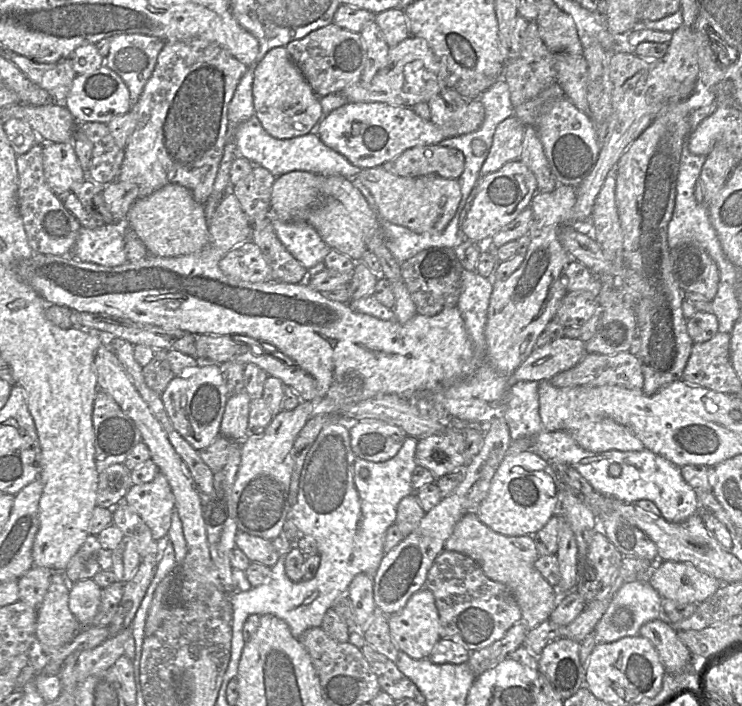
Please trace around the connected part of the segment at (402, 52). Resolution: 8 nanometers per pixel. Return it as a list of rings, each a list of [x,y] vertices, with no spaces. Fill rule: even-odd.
[[[410,36],[396,46],[390,47],[386,63],[378,70],[370,82],[364,83],[359,80],[340,93],[346,96],[348,102],[382,102],[393,106],[412,107],[420,102],[427,103],[433,96],[450,85],[452,80],[453,78],[446,66],[434,54],[427,41],[421,37]]]

